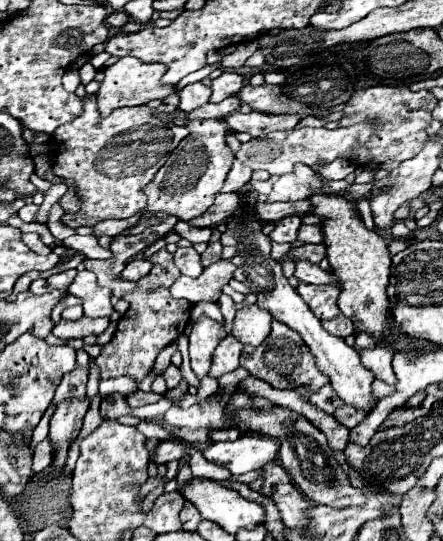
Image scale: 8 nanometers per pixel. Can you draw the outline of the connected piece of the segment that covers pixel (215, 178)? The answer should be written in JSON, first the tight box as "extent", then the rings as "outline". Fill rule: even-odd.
{"extent":[126,120,234,234],"outline":[[[190,120],[188,130],[192,130],[190,136],[180,142],[180,146],[168,156],[166,164],[156,172],[154,180],[144,188],[148,206],[140,220],[126,230],[128,234],[136,234],[136,226],[140,226],[140,222],[148,222],[148,226],[152,226],[152,222],[170,216],[178,220],[198,218],[214,204],[214,196],[222,190],[234,160],[234,154],[226,144],[228,126],[222,120]]]}

